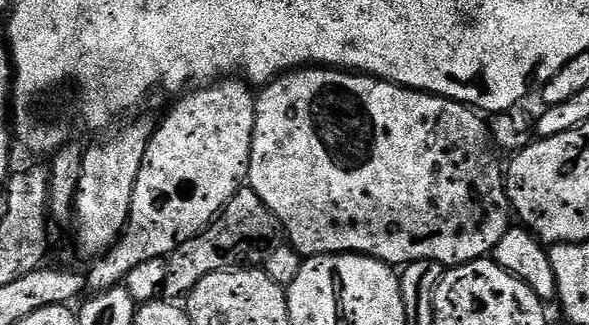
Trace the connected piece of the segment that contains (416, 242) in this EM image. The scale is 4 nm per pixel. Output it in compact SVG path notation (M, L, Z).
M328 67L288 70L264 86L256 94L255 100L257 106L247 185L276 215L288 244L292 245L302 258L322 257L328 253L361 253L364 257L374 257L394 267L404 267L412 261L423 259L438 261L446 267L466 265L468 261L488 258L499 239L503 239L503 235L511 227L511 206L509 196L505 193L505 174L503 165L497 162L498 150L495 148L490 126L480 112L474 111L468 105L452 101L449 97L421 93L418 89L408 89L390 81L380 81L377 77L366 77L352 71Z

